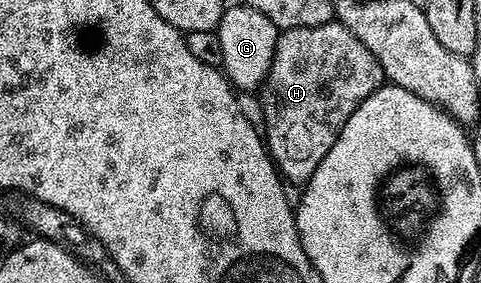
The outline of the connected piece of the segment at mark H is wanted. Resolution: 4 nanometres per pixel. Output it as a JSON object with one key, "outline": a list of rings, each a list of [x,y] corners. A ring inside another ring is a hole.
{"outline":[[[335,19],[329,21],[326,25],[319,25],[318,27],[285,29],[277,36],[274,59],[270,63],[268,77],[264,80],[264,84],[259,90],[258,96],[260,96],[260,113],[264,116],[262,136],[267,144],[268,153],[272,157],[272,162],[276,165],[277,173],[280,174],[281,178],[283,178],[289,186],[296,185],[296,187],[302,187],[308,182],[310,175],[314,175],[314,171],[318,171],[318,163],[322,163],[322,159],[326,159],[326,151],[330,151],[330,147],[334,147],[334,139],[338,139],[342,127],[346,127],[346,119],[350,119],[350,115],[354,115],[354,111],[357,107],[362,104],[375,89],[380,88],[384,80],[385,76],[382,67],[378,63],[378,59],[374,59],[374,55],[370,55],[366,43],[362,43],[362,39],[355,37],[345,25],[340,24],[340,22]]]}

